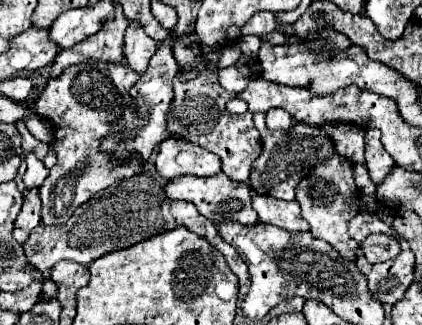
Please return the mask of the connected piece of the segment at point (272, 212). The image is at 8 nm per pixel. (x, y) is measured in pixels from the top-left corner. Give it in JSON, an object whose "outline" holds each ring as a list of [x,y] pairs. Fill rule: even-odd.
{"outline":[[[254,194],[254,210],[260,216],[260,222],[274,224],[288,232],[310,230],[310,224],[300,214],[300,204],[294,202],[280,202],[274,198],[264,198]]]}

